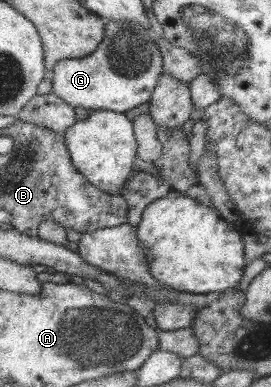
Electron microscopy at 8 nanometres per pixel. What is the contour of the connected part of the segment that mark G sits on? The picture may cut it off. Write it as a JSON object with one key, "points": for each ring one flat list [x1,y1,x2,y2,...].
{"points":[[132,22,106,23,106,35,99,48,89,56,59,61,53,70,52,92,73,108,109,110,127,114,149,102,164,72,162,49,149,28]]}

